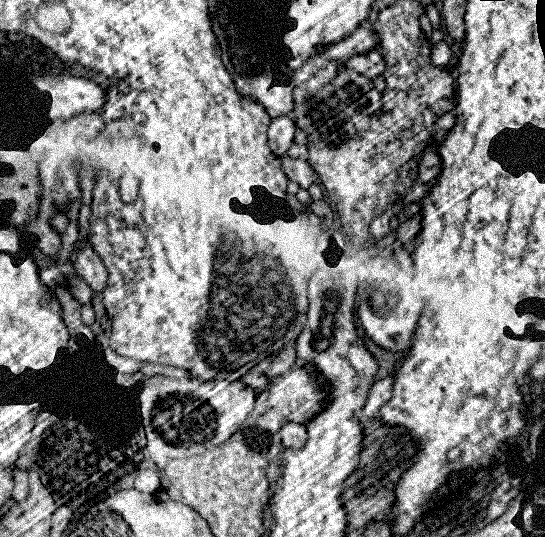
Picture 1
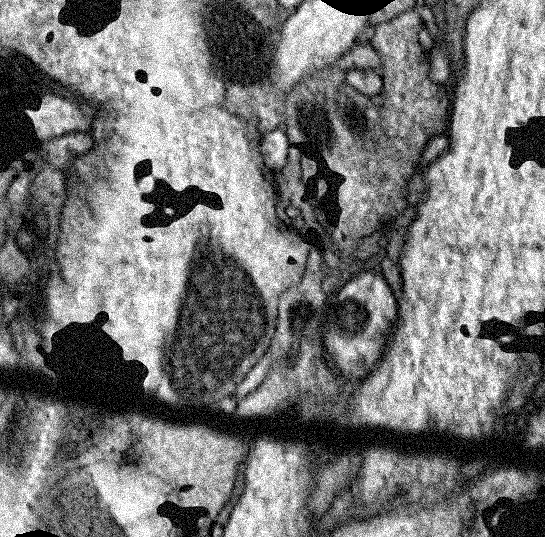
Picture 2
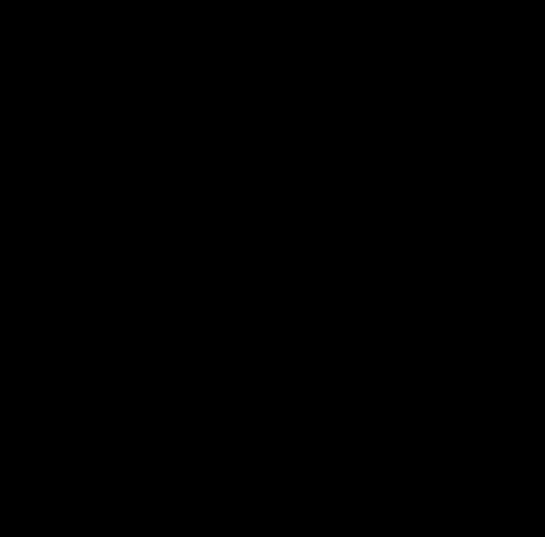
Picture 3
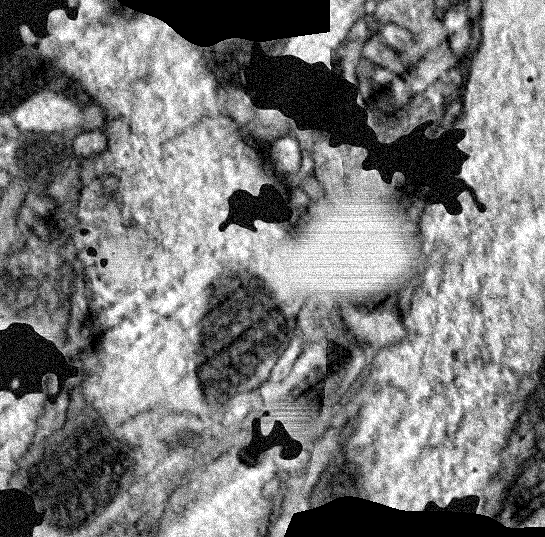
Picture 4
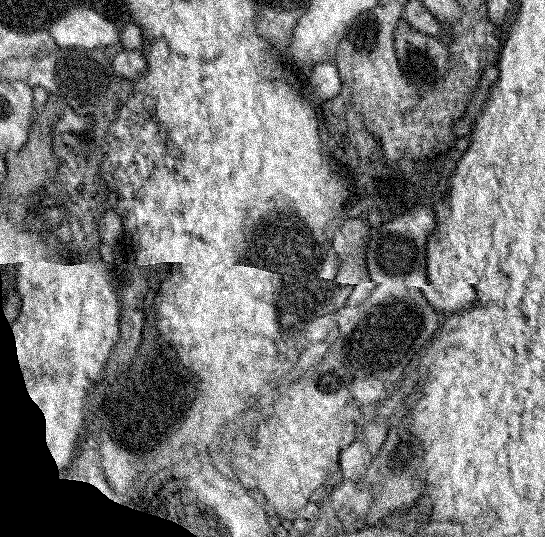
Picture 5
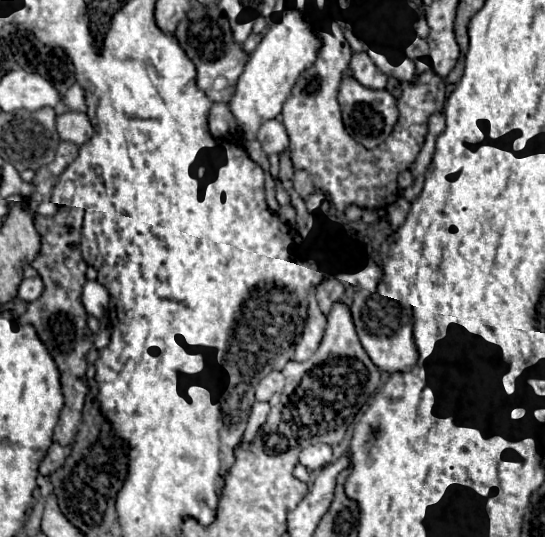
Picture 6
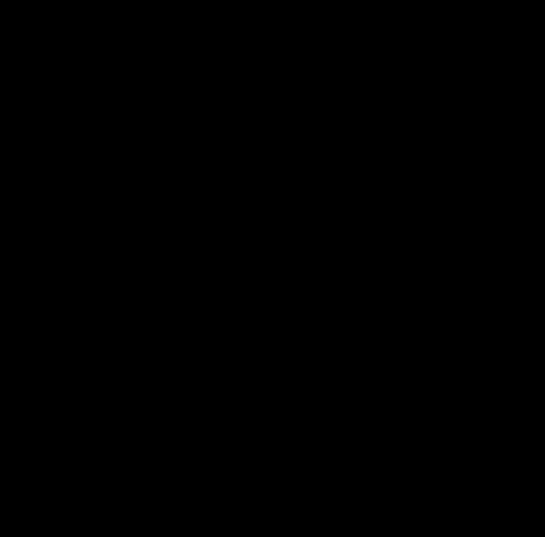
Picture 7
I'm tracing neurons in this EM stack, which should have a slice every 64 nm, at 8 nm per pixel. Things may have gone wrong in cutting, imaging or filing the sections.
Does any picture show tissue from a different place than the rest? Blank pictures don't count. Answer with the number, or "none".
none

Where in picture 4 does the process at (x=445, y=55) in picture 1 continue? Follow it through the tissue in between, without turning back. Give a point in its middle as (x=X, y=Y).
(x=460, y=29)

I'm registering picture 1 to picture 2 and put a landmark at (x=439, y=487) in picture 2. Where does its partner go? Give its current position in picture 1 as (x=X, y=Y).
(x=468, y=525)

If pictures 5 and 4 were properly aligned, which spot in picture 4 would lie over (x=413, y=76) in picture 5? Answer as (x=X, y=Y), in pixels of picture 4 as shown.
(x=378, y=114)

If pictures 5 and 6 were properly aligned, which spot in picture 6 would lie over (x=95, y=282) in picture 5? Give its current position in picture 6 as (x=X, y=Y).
(x=37, y=350)

